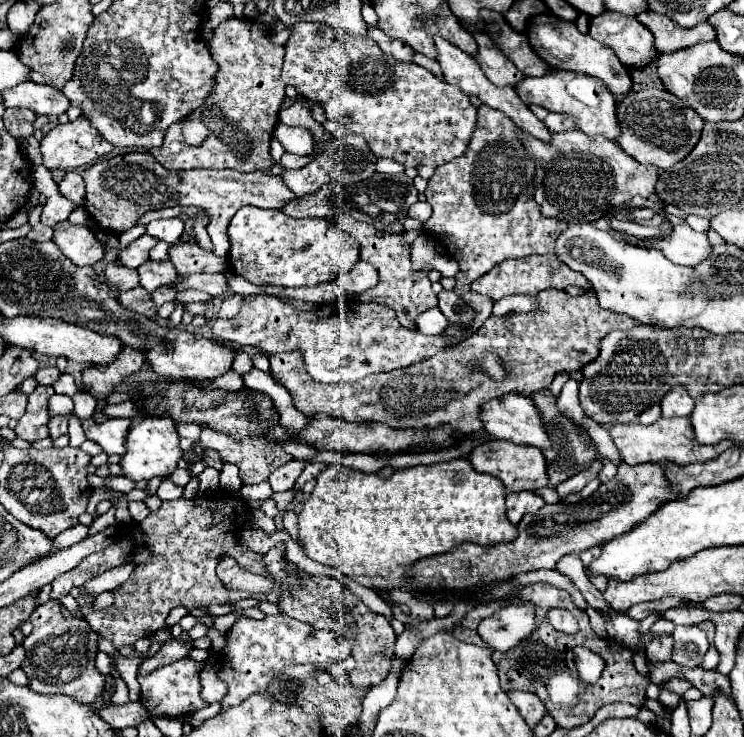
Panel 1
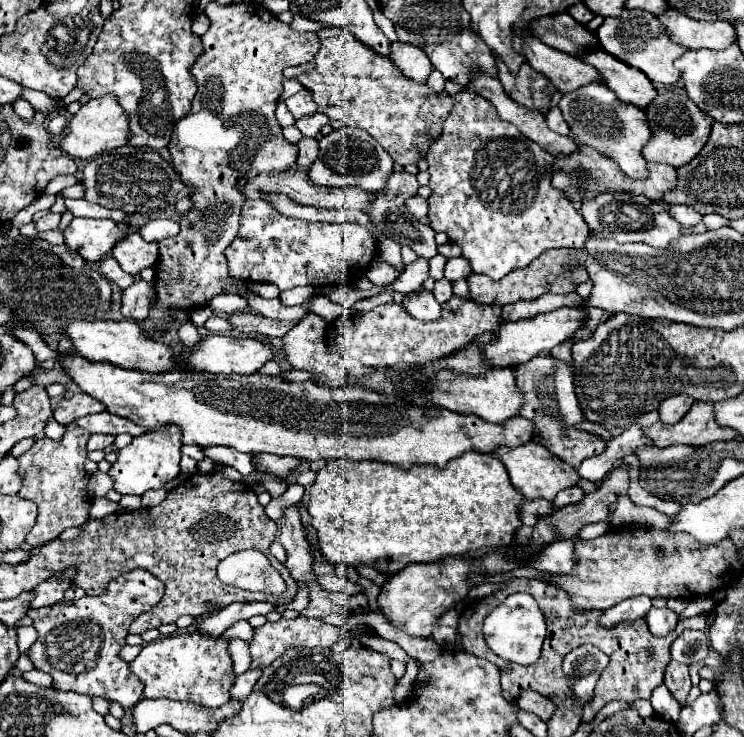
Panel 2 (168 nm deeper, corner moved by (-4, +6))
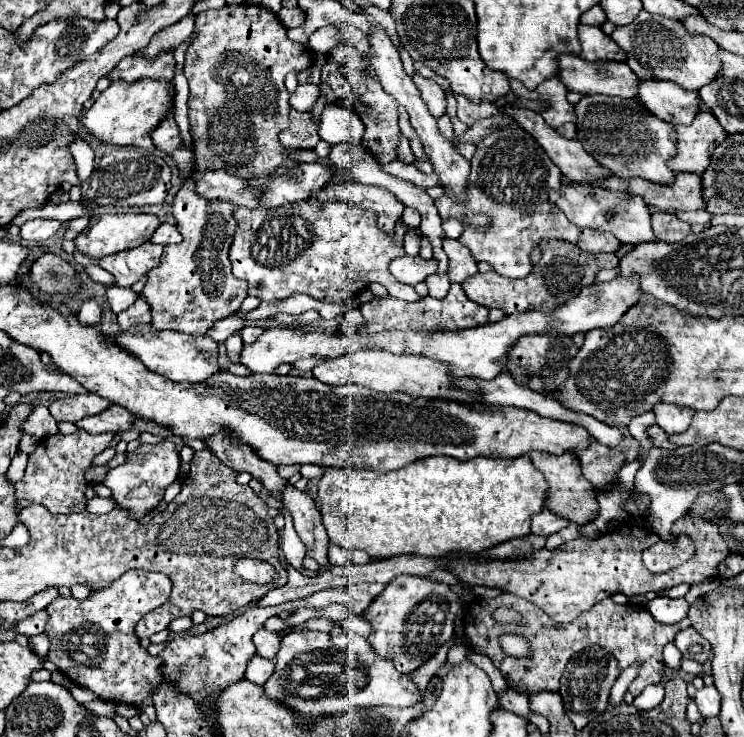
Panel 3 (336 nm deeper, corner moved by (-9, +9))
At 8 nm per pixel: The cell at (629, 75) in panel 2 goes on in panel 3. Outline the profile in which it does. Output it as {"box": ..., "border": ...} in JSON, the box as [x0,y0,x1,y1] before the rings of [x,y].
{"box":[637,80,699,124],"border":[[[639,80],[637,98],[647,106],[651,114],[671,124],[691,122],[695,110],[699,110],[699,94],[687,92],[667,80]]]}

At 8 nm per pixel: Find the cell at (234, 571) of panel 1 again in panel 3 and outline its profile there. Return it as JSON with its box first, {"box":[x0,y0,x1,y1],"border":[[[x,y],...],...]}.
{"box":[233,558,275,584],"border":[[[239,558],[233,566],[233,572],[245,582],[253,584],[269,584],[275,582],[275,568],[261,558]]]}

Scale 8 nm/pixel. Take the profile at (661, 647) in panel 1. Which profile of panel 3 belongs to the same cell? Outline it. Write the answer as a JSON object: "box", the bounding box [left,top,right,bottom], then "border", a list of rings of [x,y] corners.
{"box":[647,596,689,624],"border":[[[657,596],[655,600],[647,602],[647,610],[661,624],[677,624],[679,620],[683,620],[687,616],[689,604],[685,602],[685,598],[671,600],[671,598],[665,598],[665,596]]]}

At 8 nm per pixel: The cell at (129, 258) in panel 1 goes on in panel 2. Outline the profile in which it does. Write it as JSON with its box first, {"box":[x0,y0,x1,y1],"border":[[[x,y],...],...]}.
{"box":[110,233,158,275],"border":[[[132,233],[122,239],[110,253],[126,273],[138,275],[142,269],[152,267],[156,263],[158,243],[146,243],[140,233]]]}

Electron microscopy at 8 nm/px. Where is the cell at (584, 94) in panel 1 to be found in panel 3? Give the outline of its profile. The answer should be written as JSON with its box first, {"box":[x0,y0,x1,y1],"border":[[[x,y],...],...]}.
{"box":[575,94,675,184],"border":[[[587,94],[575,104],[577,140],[607,170],[623,178],[641,176],[645,180],[667,184],[675,176],[667,166],[667,158],[675,154],[675,128],[655,118],[637,98],[619,98],[603,94]]]}

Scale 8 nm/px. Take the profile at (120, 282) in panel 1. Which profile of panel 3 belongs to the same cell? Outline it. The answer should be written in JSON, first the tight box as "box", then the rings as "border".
{"box":[85,264,115,286],"border":[[[89,264],[89,266],[85,266],[85,272],[87,272],[95,282],[101,282],[101,284],[107,284],[107,286],[115,282],[115,276],[109,274],[107,270],[103,270],[99,264]]]}

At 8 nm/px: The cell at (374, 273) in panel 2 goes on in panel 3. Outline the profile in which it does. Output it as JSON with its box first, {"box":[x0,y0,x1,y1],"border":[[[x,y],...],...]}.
{"box":[389,256,437,286],"border":[[[399,256],[389,264],[389,272],[405,284],[415,286],[417,282],[423,282],[427,276],[431,276],[437,270],[435,258],[423,260],[421,256]]]}

